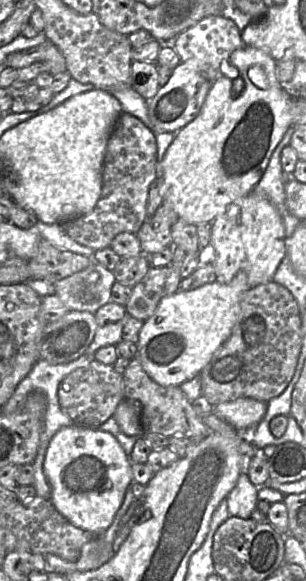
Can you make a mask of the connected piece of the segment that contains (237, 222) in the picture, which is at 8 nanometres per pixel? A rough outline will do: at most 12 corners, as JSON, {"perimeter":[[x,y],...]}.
{"perimeter":[[254,191],[211,222],[219,282],[271,282],[287,254],[276,207]]}

